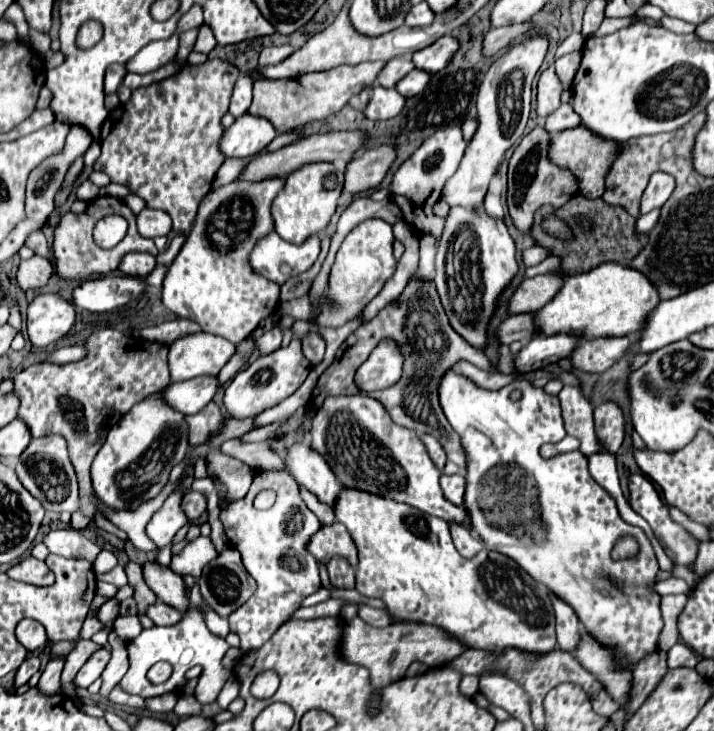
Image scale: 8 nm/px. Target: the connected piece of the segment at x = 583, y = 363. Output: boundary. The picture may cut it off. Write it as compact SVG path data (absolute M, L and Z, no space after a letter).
M596 337L580 341L572 353L572 363L588 373L608 371L630 347L628 337Z

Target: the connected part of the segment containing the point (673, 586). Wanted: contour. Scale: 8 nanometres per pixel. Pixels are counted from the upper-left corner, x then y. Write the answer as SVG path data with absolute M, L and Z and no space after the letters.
M670 577L670 579L664 579L664 581L658 581L654 583L656 585L656 593L664 595L664 593L688 593L688 583L684 579L676 579L676 577Z

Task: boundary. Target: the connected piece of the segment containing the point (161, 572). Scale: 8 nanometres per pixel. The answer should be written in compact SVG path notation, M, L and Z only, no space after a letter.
M148 561L142 565L142 575L144 575L146 585L156 593L156 597L160 601L164 601L180 611L184 611L184 607L188 607L184 581L170 567Z

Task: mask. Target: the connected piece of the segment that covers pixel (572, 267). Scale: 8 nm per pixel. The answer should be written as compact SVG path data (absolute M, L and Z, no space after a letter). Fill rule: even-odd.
M576 195L572 197L566 205L562 205L560 209L554 211L554 217L566 221L566 225L570 225L570 231L574 233L574 237L568 241L568 239L556 239L552 235L548 235L544 229L542 229L542 221L544 217L552 215L552 207L550 205L544 205L536 211L536 217L534 217L534 225L532 225L532 237L536 239L538 245L546 247L552 251L552 255L560 255L562 257L562 267L560 267L560 273L564 273L566 277L568 275L574 275L574 273L582 273L582 271L590 271L606 261L616 261L616 263L630 263L638 253L640 249L644 249L644 243L648 239L648 233L640 235L636 233L636 221L632 215L628 215L624 211L624 207L618 207L618 205L608 205L604 199L588 199L584 195ZM576 215L586 215L592 219L594 223L594 229L592 231L582 231L574 219Z

